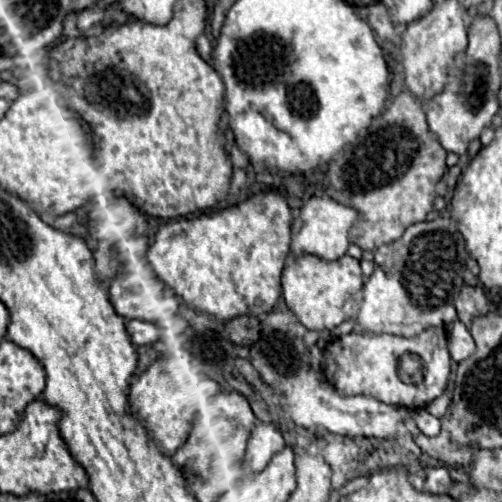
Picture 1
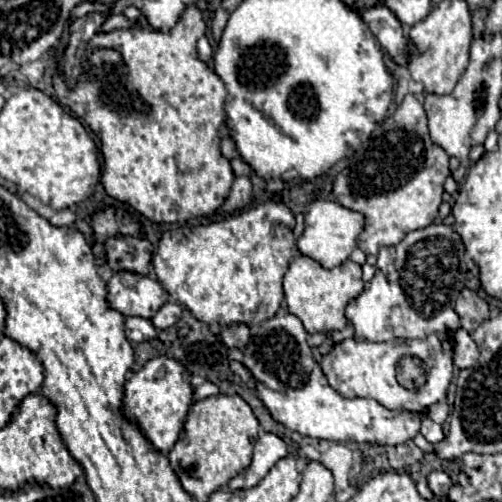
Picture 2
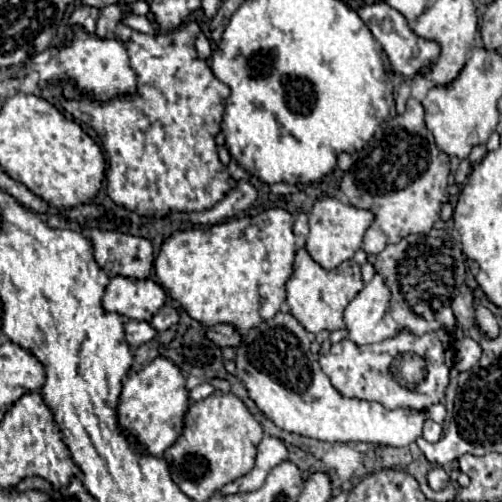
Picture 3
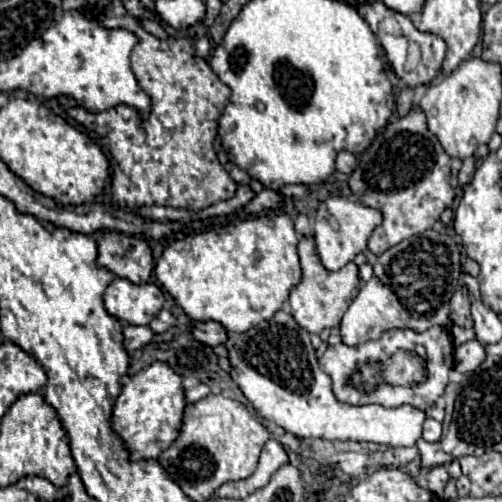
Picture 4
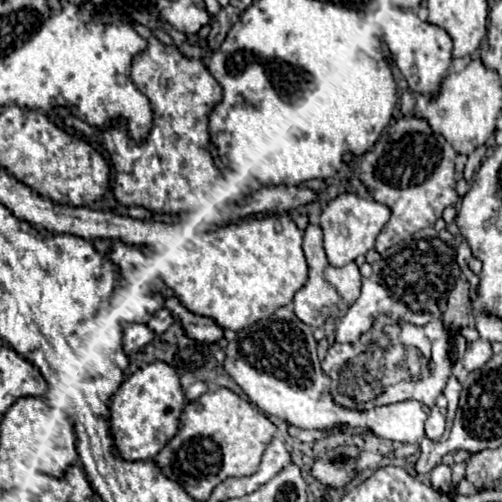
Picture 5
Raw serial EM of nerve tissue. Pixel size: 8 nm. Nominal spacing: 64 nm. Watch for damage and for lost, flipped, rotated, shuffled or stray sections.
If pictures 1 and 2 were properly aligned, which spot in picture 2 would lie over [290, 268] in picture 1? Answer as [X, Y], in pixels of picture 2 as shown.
[292, 273]

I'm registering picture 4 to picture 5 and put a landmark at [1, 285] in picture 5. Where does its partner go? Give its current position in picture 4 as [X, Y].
[4, 281]

